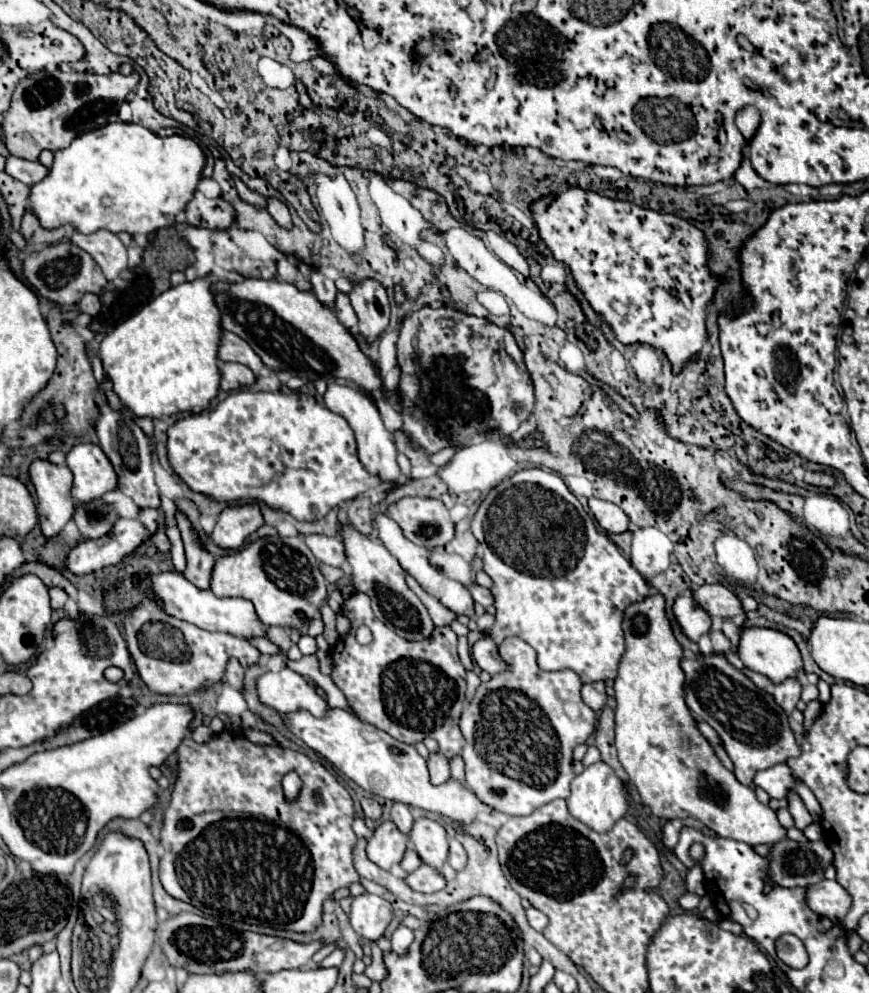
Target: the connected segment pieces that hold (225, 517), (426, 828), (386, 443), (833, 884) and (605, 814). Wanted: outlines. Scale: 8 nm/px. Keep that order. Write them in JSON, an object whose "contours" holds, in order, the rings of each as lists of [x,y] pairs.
{"contours":[[[[236,504],[222,510],[210,538],[224,550],[238,550],[244,540],[264,524],[258,504]]],[[[418,816],[410,830],[410,840],[418,856],[432,868],[442,868],[448,856],[448,834],[446,828],[428,816]]],[[[330,382],[324,394],[324,406],[332,410],[334,414],[340,414],[350,424],[356,436],[356,444],[358,444],[358,458],[364,464],[364,468],[372,474],[378,474],[386,482],[396,482],[400,476],[400,468],[396,464],[396,446],[392,440],[392,434],[386,430],[386,426],[380,420],[376,402],[356,384]]],[[[820,880],[808,888],[806,898],[814,912],[828,916],[836,924],[844,920],[848,906],[852,906],[852,896],[836,880]]],[[[596,762],[588,766],[582,774],[578,774],[572,782],[572,794],[566,800],[568,810],[574,818],[584,822],[596,832],[608,832],[616,820],[626,816],[628,812],[628,794],[622,784],[622,780],[616,776],[616,772],[606,762]]]]}

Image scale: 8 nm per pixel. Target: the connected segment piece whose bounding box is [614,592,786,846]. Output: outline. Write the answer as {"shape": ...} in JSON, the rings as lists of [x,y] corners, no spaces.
{"shape":[[[650,594],[642,602],[634,602],[624,612],[624,638],[626,652],[620,660],[618,676],[614,680],[616,690],[616,748],[618,760],[630,776],[630,782],[636,786],[642,802],[658,818],[696,818],[704,822],[722,838],[740,840],[746,844],[776,844],[786,838],[786,828],[778,822],[776,812],[770,806],[764,806],[756,800],[756,792],[750,786],[744,786],[736,776],[722,766],[714,754],[708,740],[696,728],[694,718],[688,712],[684,702],[684,672],[680,668],[682,646],[678,644],[672,624],[666,616],[666,598],[662,594]]]}

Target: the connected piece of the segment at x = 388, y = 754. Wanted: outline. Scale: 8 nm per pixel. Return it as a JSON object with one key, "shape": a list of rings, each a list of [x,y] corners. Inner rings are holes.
{"shape":[[[330,708],[324,718],[314,718],[310,712],[300,710],[286,714],[286,720],[292,732],[300,740],[304,740],[308,748],[324,756],[334,768],[338,768],[360,788],[376,796],[394,802],[404,802],[426,812],[442,814],[460,824],[472,824],[480,812],[496,814],[492,806],[480,802],[480,798],[476,798],[476,794],[472,794],[472,790],[456,778],[450,778],[440,786],[432,786],[432,782],[428,782],[426,760],[418,754],[418,750],[412,744],[404,744],[392,738],[390,734],[384,734],[384,730],[376,730],[376,726],[360,722],[346,710]]]}

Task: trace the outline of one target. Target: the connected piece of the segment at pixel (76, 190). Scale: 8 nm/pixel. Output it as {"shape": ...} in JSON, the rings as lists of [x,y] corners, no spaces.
{"shape":[[[112,122],[78,136],[68,148],[54,154],[50,174],[30,188],[28,210],[32,210],[44,228],[70,224],[82,234],[106,228],[114,234],[150,234],[158,228],[172,226],[176,216],[192,200],[206,166],[206,152],[188,136],[158,136],[148,128],[132,122]]]}

